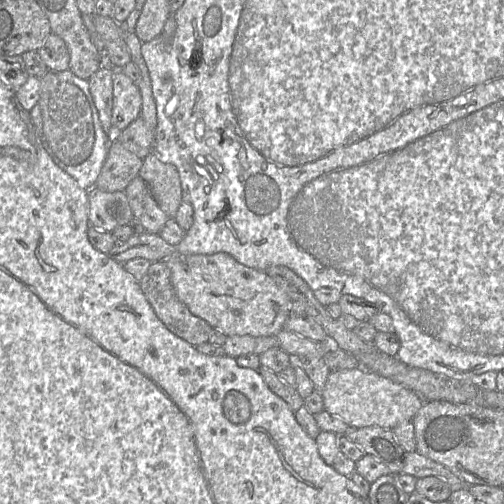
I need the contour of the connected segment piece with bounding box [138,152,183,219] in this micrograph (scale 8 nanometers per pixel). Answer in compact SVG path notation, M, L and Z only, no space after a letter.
M151 152L143 159L138 176L148 185L163 212L170 219L174 219L183 202L180 176L176 167L162 162Z

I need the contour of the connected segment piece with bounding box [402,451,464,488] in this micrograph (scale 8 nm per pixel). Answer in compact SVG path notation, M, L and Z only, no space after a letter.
M415 452L405 453L402 472L419 478L435 476L447 482L452 488L463 487L464 484L456 475L442 464Z

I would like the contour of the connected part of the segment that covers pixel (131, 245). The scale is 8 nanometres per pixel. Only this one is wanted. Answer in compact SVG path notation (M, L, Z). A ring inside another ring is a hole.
M144 232L131 236L126 242L118 242L108 255L122 264L136 258L150 262L166 260L175 253L176 248L165 242L160 235Z

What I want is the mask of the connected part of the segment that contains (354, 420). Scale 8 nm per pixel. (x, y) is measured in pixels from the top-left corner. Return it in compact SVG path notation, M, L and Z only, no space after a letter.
M360 366L350 370L331 371L321 394L324 410L355 428L379 426L393 429L412 421L424 403L414 391Z

